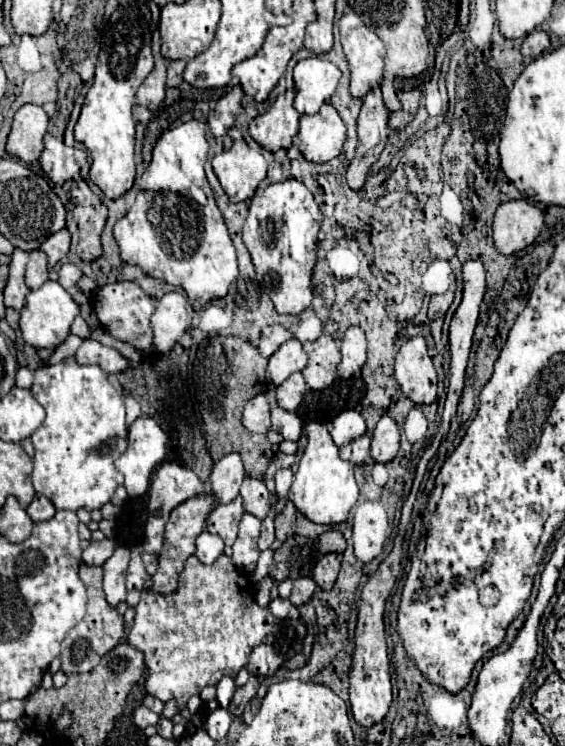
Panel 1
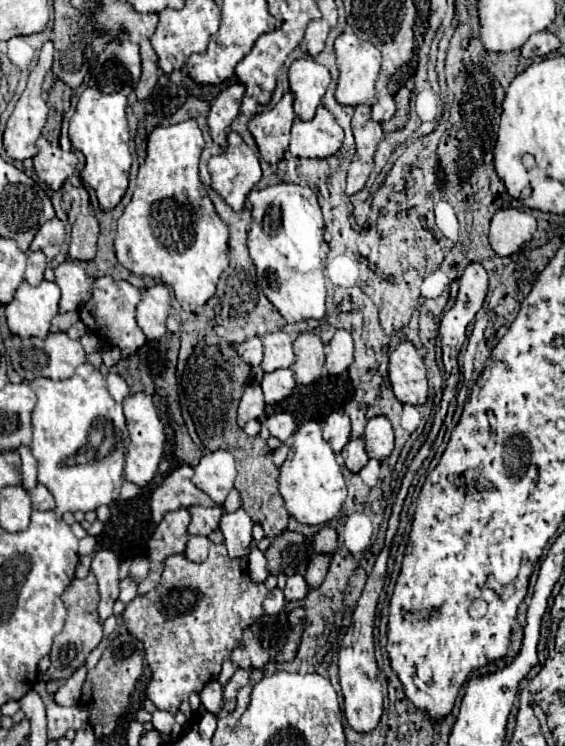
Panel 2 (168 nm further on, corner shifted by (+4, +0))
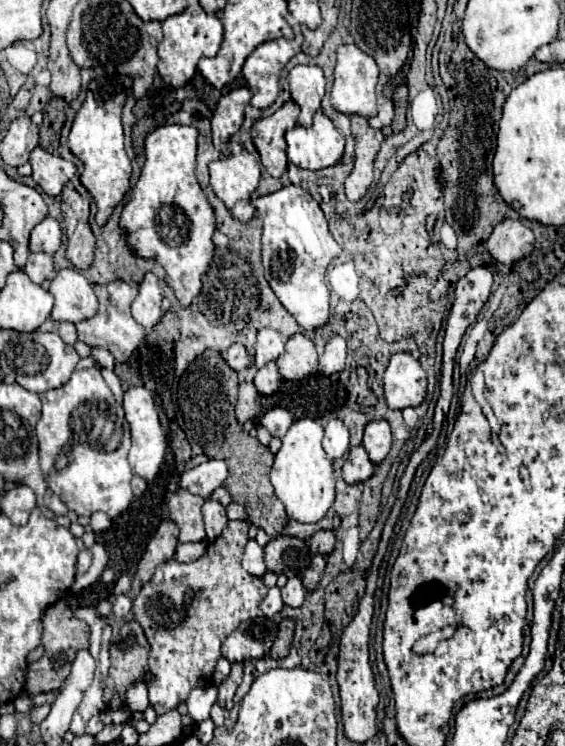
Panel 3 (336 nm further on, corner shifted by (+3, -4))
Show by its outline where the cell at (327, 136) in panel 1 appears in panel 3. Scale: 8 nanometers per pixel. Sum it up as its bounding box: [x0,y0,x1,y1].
[286,111,344,171]

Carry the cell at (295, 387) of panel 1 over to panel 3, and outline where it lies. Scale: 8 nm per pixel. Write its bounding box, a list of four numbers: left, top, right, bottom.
[254,363,280,395]

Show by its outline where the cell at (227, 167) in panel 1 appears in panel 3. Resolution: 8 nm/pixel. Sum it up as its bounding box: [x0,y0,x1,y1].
[210,149,260,223]

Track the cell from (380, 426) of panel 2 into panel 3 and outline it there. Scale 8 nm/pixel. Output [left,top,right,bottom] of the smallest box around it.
[362,421,392,463]

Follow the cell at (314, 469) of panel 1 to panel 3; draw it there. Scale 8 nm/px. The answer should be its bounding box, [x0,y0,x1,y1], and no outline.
[270,417,334,523]

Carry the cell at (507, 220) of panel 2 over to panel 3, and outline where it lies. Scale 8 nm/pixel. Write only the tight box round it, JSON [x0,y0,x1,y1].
[486,219,534,265]

